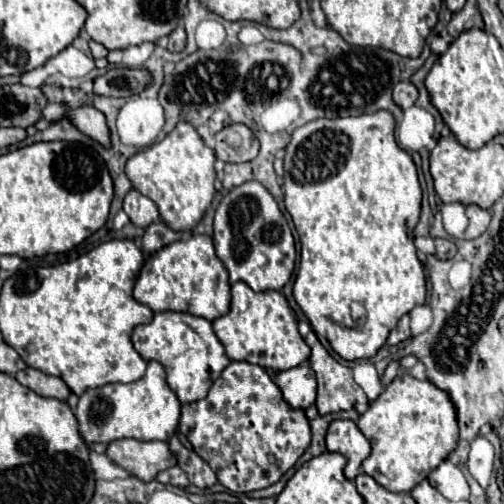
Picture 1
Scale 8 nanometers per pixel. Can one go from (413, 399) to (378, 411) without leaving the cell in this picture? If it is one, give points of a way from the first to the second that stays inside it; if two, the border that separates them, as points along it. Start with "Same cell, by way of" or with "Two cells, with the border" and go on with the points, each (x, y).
Same cell, by way of (396, 405)

